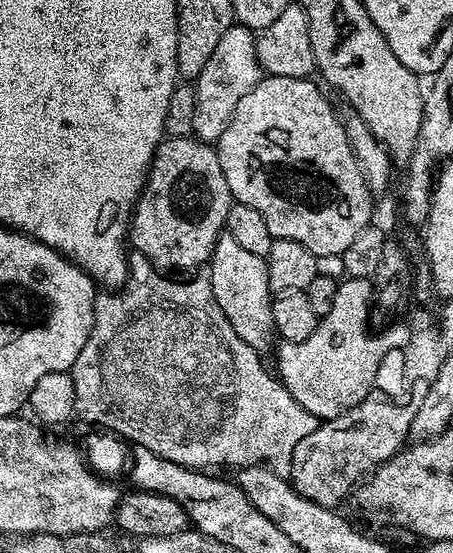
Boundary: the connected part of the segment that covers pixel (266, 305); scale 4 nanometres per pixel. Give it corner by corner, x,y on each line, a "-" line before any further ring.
222,233
216,240
214,251
208,263
208,277
212,284
212,296
216,304
220,304
220,312
228,316
228,324
248,348
259,352
266,349
275,341
274,321
270,303
272,295
268,284
268,268
266,259
247,252
232,236

